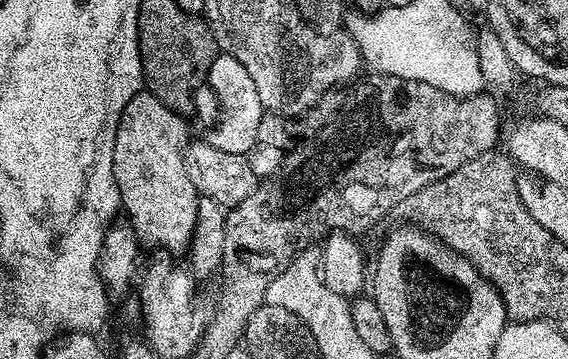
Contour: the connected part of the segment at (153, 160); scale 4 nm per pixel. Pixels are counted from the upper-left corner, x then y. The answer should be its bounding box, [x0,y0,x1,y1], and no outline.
[113,93,200,251]

